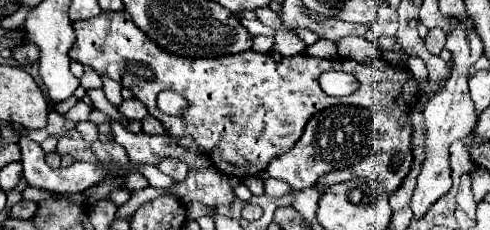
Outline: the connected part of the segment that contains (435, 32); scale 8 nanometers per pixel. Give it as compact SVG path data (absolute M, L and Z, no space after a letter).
M432 28L424 40L426 48L430 54L440 54L444 50L444 44L446 44L446 34L442 28Z

